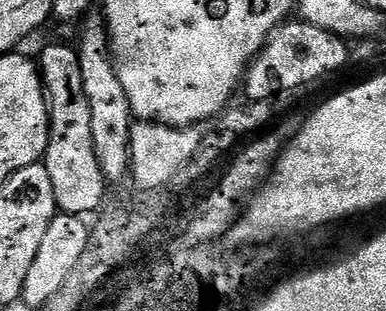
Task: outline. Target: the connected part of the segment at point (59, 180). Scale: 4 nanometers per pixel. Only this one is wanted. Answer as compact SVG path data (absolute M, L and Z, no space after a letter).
M48 46L38 57L40 77L44 79L44 93L48 96L48 112L52 119L48 147L42 164L50 172L54 184L56 209L61 214L95 215L105 205L105 176L95 158L90 130L90 104L83 87L79 56L71 46Z

